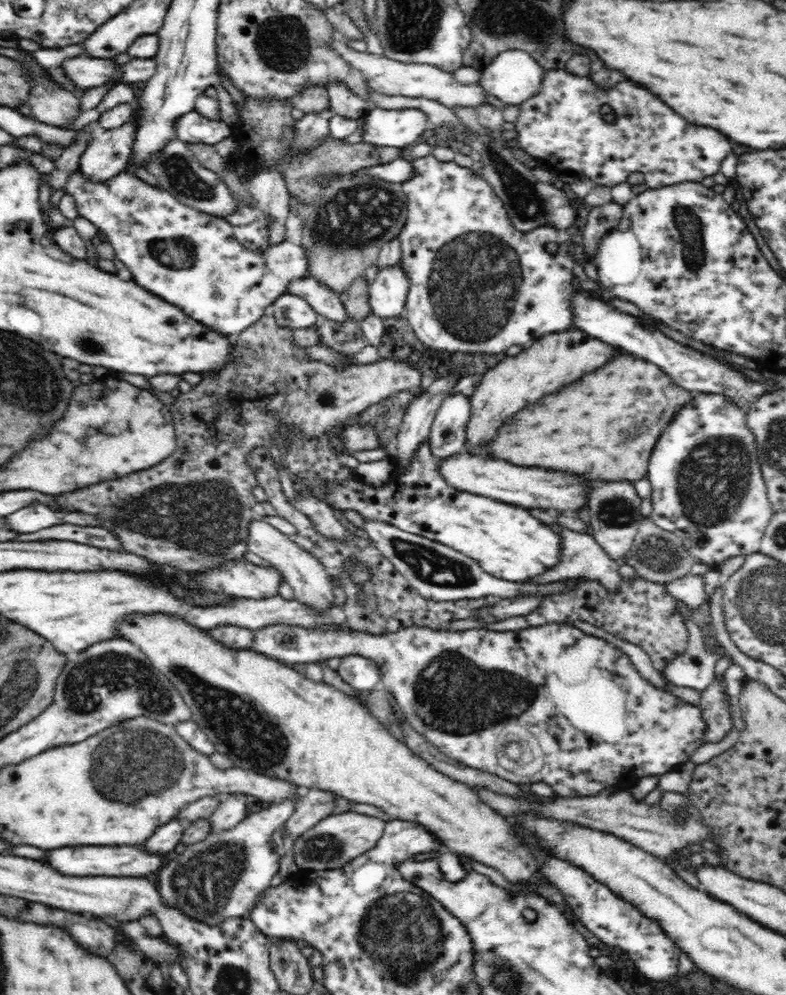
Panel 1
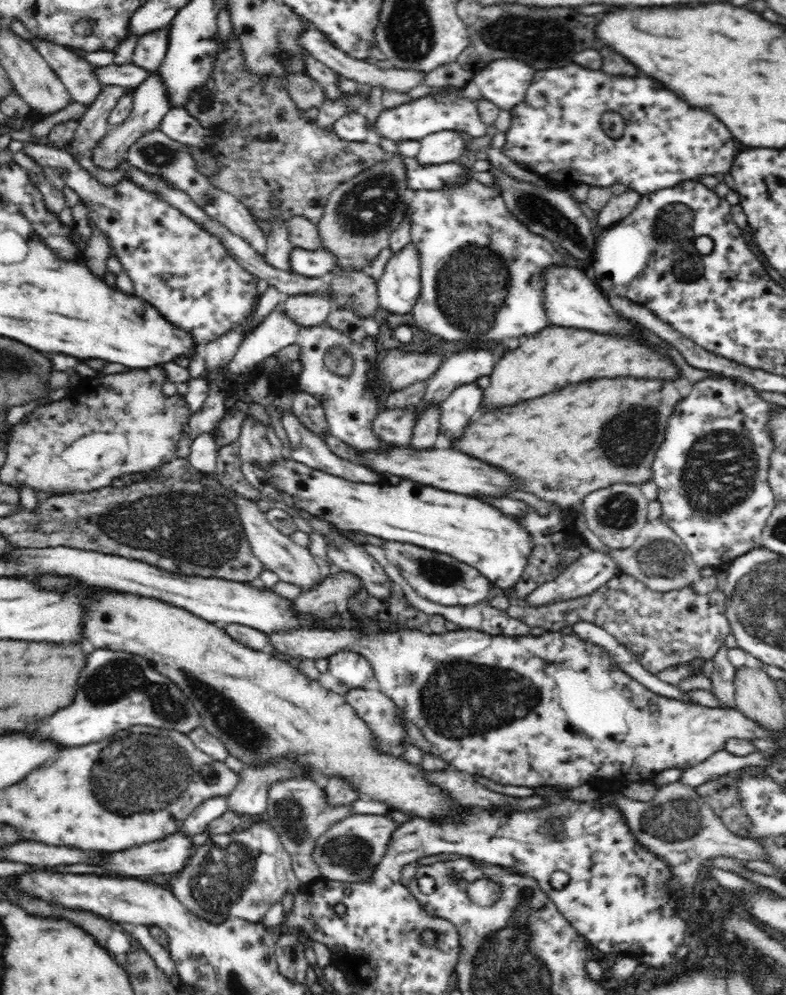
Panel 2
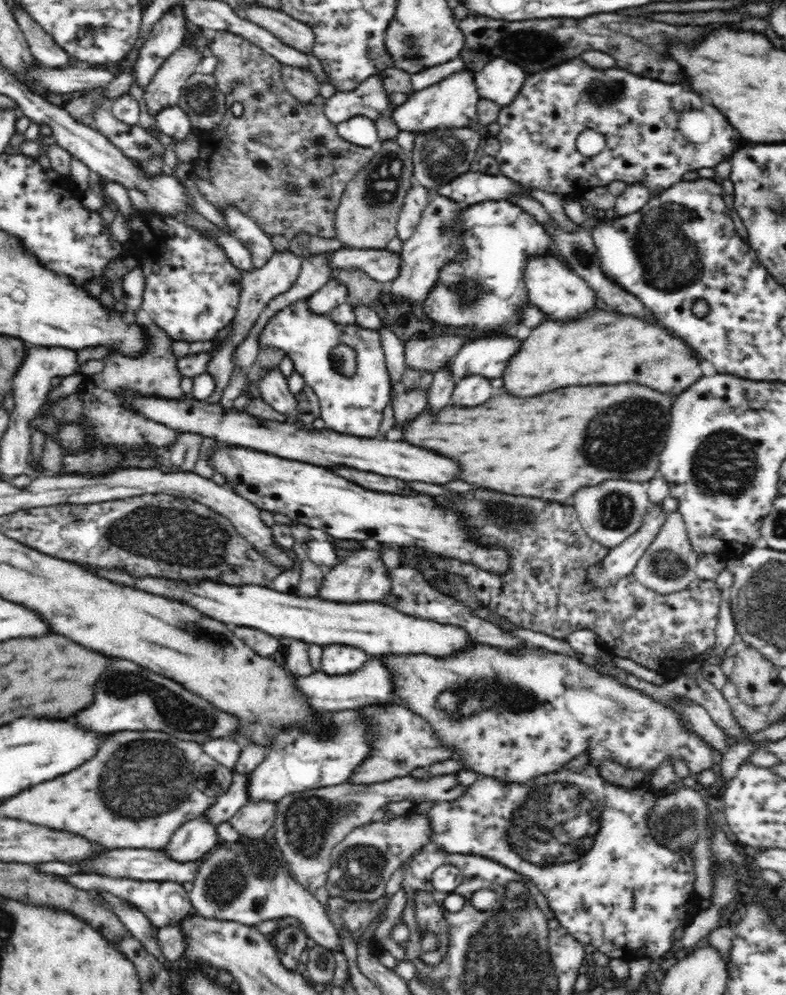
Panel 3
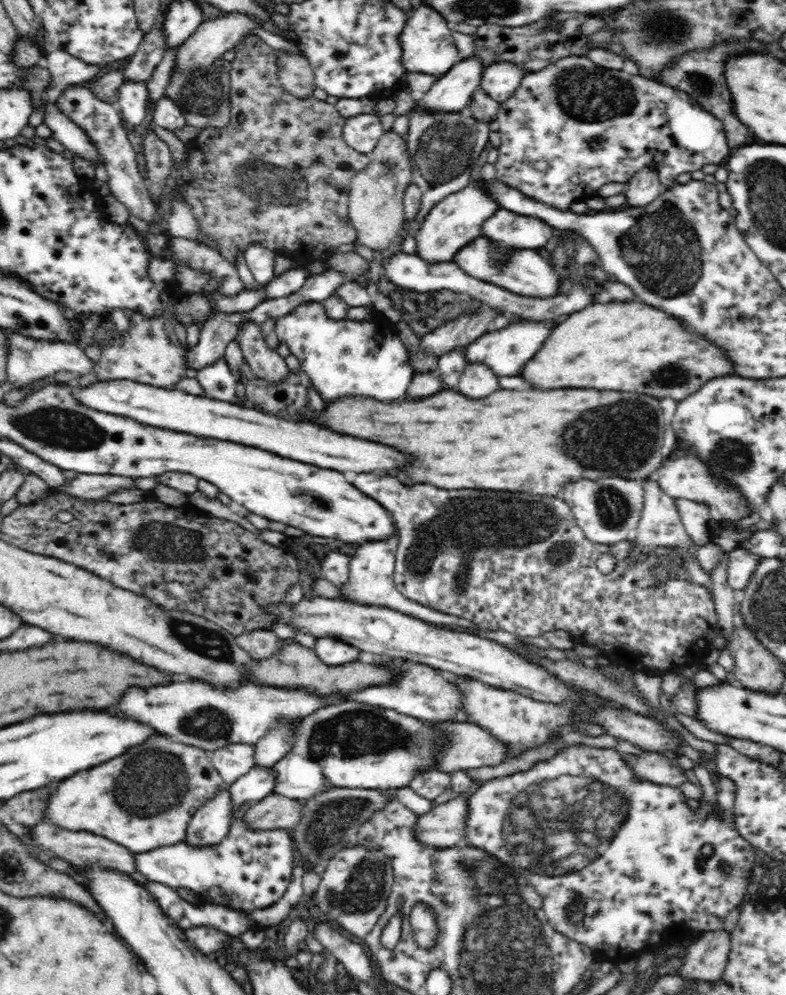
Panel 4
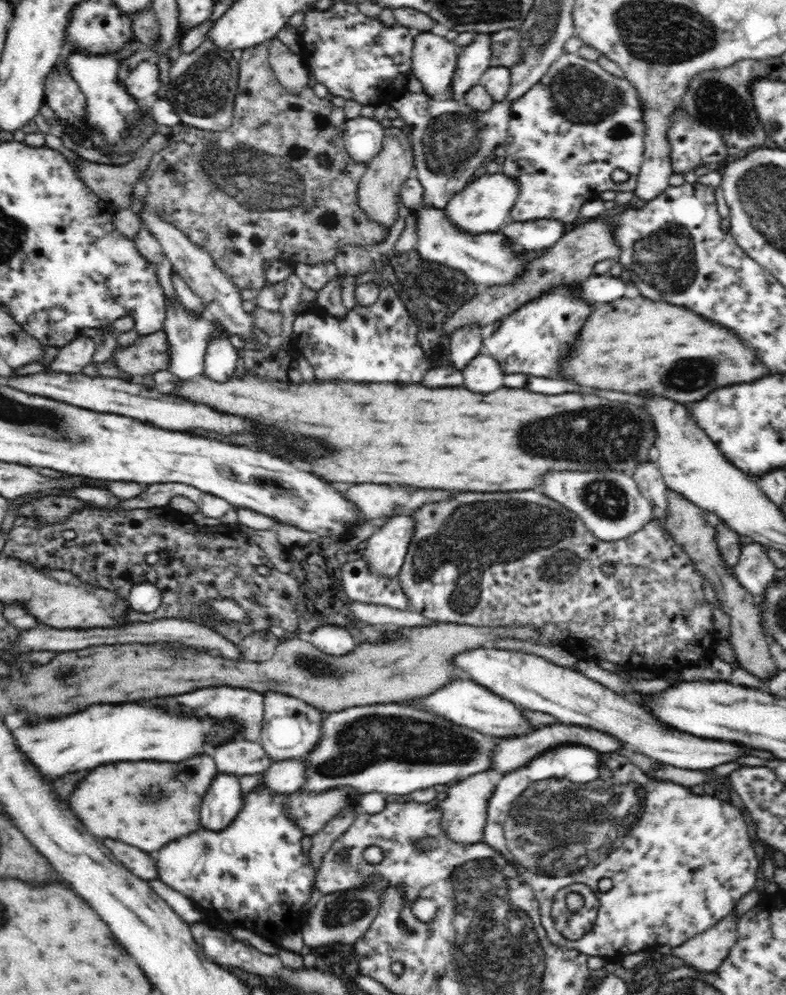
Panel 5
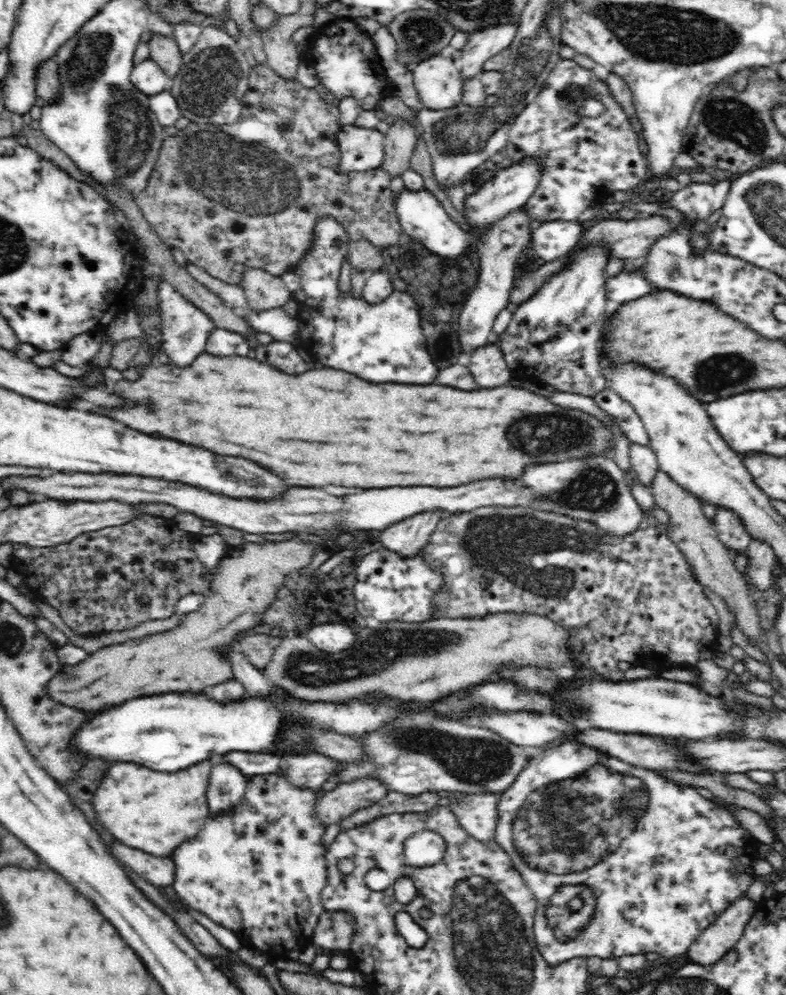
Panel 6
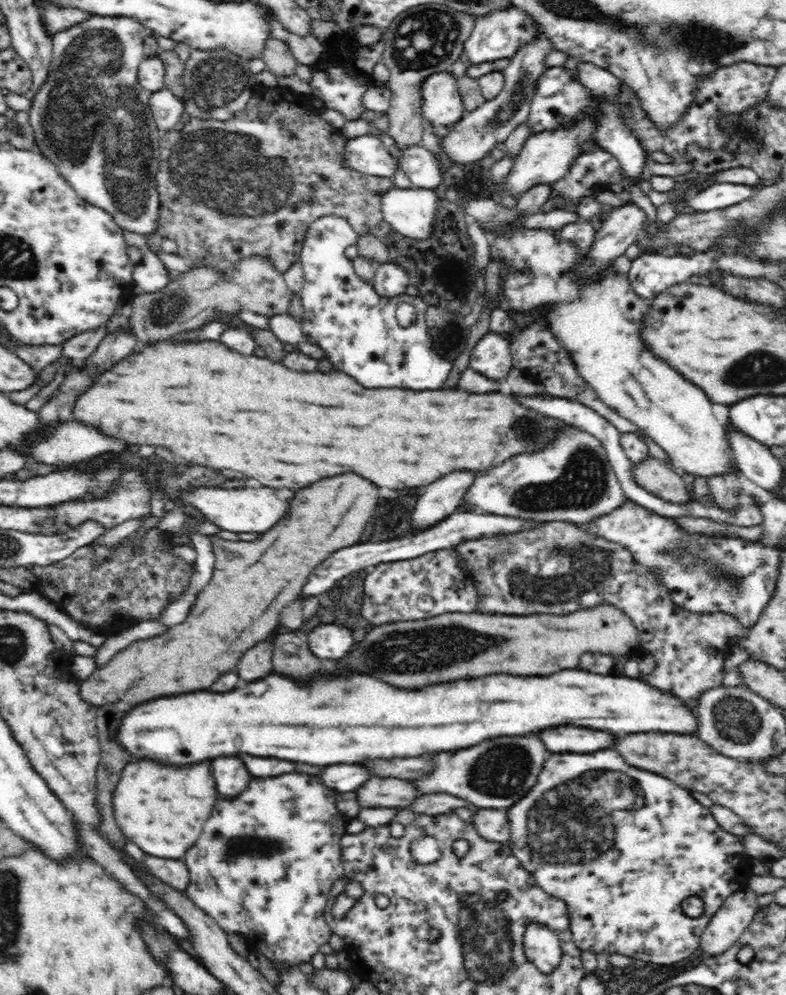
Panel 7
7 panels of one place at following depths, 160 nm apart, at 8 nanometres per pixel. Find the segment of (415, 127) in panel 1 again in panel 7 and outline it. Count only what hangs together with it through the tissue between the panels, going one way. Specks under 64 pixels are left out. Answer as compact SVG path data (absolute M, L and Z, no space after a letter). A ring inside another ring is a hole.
M516 7L489 12L486 16L476 18L476 28L472 30L470 39L464 42L464 50L470 64L494 62L502 58L510 59L522 46L537 38L539 25L534 19L523 14Z

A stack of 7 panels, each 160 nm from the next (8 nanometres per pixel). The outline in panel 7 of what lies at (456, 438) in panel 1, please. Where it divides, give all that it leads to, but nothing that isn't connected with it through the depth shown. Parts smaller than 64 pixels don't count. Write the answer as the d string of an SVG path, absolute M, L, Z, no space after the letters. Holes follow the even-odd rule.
M486 333L474 346L469 357L470 366L492 380L500 380L506 378L508 374L502 374L504 368L512 367L512 353L510 352L510 343L508 343L508 336L501 333Z

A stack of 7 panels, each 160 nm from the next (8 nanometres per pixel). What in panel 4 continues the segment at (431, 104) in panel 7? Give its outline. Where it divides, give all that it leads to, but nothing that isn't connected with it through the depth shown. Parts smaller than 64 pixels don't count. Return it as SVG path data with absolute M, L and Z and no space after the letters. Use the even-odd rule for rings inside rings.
M412 6L406 20L400 36L400 45L402 45L402 64L408 72L423 72L439 78L461 60L456 40L452 37L452 27L448 28L444 18L438 12L434 12L433 8Z

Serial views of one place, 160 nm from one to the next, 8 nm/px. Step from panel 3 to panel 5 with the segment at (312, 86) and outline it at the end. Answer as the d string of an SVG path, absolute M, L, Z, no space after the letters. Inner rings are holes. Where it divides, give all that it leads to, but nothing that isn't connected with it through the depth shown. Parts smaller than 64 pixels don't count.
M277 38L267 43L269 63L278 82L291 94L299 94L303 88L308 87L311 77L309 68L300 55L292 53L288 46Z

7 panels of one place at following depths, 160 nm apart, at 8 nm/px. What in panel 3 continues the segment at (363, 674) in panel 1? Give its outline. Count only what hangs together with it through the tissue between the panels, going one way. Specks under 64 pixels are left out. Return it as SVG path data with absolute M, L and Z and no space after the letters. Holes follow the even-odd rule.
M329 644L323 647L321 672L329 675L343 675L358 670L370 655L360 648L343 644Z

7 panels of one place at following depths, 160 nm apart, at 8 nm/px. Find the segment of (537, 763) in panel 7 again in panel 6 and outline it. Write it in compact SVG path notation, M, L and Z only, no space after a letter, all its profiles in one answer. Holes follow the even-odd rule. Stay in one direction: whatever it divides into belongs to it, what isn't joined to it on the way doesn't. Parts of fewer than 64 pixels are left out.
M405 709L403 714L394 722L390 722L384 728L378 728L378 732L370 732L358 741L364 742L364 750L368 752L368 756L364 756L366 760L372 760L370 764L348 764L348 762L338 762L340 772L332 774L324 784L324 791L334 790L336 784L350 782L358 778L366 778L366 776L374 776L380 778L388 790L402 793L403 795L418 796L424 792L493 792L494 794L502 794L510 788L510 784L518 778L518 774L522 769L526 768L526 764L535 752L533 750L524 750L521 746L516 746L502 735L476 726L466 721L456 721L454 718L442 717L436 710L412 710Z

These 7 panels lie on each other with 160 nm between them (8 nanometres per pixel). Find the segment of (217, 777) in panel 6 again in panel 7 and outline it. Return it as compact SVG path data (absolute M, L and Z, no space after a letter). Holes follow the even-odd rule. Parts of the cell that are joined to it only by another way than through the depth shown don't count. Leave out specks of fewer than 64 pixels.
M228 756L212 762L212 772L218 784L218 798L238 796L250 784L252 775L240 758Z

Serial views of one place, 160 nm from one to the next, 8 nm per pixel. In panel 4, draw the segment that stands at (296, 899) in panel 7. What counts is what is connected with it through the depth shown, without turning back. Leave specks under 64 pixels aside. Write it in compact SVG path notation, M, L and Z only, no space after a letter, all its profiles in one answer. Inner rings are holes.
M244 821L231 823L224 840L209 847L196 847L186 842L164 846L152 852L136 854L136 871L149 881L160 882L170 888L187 888L200 894L210 888L221 888L230 909L252 912L278 902L292 880L297 863L294 841L286 829L256 831Z

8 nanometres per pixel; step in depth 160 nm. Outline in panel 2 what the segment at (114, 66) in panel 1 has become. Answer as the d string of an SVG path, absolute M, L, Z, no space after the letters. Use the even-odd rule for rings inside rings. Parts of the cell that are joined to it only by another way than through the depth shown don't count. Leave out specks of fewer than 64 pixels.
M36 37L32 39L33 47L60 77L73 101L92 107L103 88L93 73L95 67L67 47Z

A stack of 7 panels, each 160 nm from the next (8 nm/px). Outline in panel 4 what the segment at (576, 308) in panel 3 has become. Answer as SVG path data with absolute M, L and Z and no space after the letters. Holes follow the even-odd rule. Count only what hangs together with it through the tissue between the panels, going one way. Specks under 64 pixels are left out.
M482 234L474 242L462 247L454 255L453 261L466 274L522 296L548 298L562 292L568 285L566 280L559 280L551 262L544 259L536 251L500 249L498 245L492 244L488 238L483 238Z

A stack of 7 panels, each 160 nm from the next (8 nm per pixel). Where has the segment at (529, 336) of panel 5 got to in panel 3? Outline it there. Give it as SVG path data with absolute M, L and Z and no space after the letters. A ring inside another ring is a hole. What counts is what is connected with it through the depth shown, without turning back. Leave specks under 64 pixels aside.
M500 333L492 338L468 340L449 361L454 380L470 375L486 378L500 378L506 370L509 359L518 352L522 341L516 337Z

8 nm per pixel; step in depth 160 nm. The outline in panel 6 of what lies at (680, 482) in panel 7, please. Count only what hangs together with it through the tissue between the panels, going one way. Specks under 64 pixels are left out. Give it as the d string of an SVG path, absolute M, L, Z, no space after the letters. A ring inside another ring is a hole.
M662 470L656 472L649 490L655 498L656 506L670 515L666 524L667 534L682 551L682 554L687 557L690 568L696 573L698 582L702 586L711 588L726 602L730 611L735 614L735 620L740 630L747 636L752 645L756 645L754 643L756 640L764 638L764 631L761 629L755 605L757 595L752 593L750 584L748 584L746 578L742 577L742 573L738 572L738 568L735 567L728 549L718 538L714 525L704 515L699 498L674 483L674 480L671 480L670 476L666 475Z

